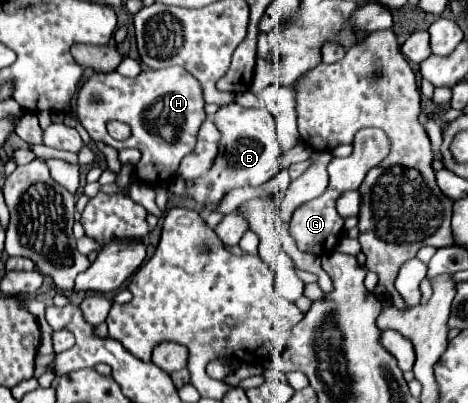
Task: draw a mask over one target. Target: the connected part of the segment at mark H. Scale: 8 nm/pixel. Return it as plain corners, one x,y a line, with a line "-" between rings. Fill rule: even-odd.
166,67
166,69
146,69
142,71
136,79
128,79
122,77
120,73
94,73
90,77
84,79
84,83
78,89
76,95
76,115
80,119
80,123
84,125
84,129
88,131
88,135
98,143
106,143
114,149
124,149
124,147
136,147
140,149
142,157
134,167
134,179
138,183
146,183
148,187
170,187
178,175
178,167
180,161
190,155
194,151
196,145
196,133
198,127
202,125
202,121
206,119
204,113
204,99
202,99
202,91
198,87
198,81
182,67
-
92,95
100,95
102,101
100,103
90,103
-
108,121
122,121
126,125
130,125
132,135
126,141
116,141
108,135
106,131
106,123

